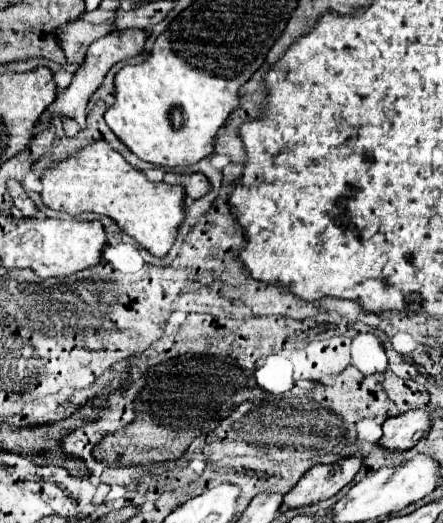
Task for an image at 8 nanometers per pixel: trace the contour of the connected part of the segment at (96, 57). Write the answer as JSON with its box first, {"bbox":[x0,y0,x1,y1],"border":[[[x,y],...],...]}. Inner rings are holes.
{"bbox":[42,28,146,120],"border":[[[126,28],[126,30],[116,30],[116,32],[110,32],[106,34],[104,38],[92,42],[92,46],[88,48],[88,56],[86,56],[86,62],[84,66],[80,66],[74,74],[74,80],[72,84],[58,94],[58,98],[54,100],[54,104],[50,104],[50,108],[44,112],[42,120],[48,118],[48,116],[54,116],[54,114],[60,114],[60,116],[74,116],[74,112],[78,108],[84,108],[90,100],[90,96],[94,94],[94,90],[102,84],[106,72],[110,70],[110,66],[114,66],[116,62],[120,60],[126,60],[126,58],[132,58],[136,54],[142,52],[144,48],[144,42],[146,42],[146,32],[144,30],[136,30],[136,28]]]}

